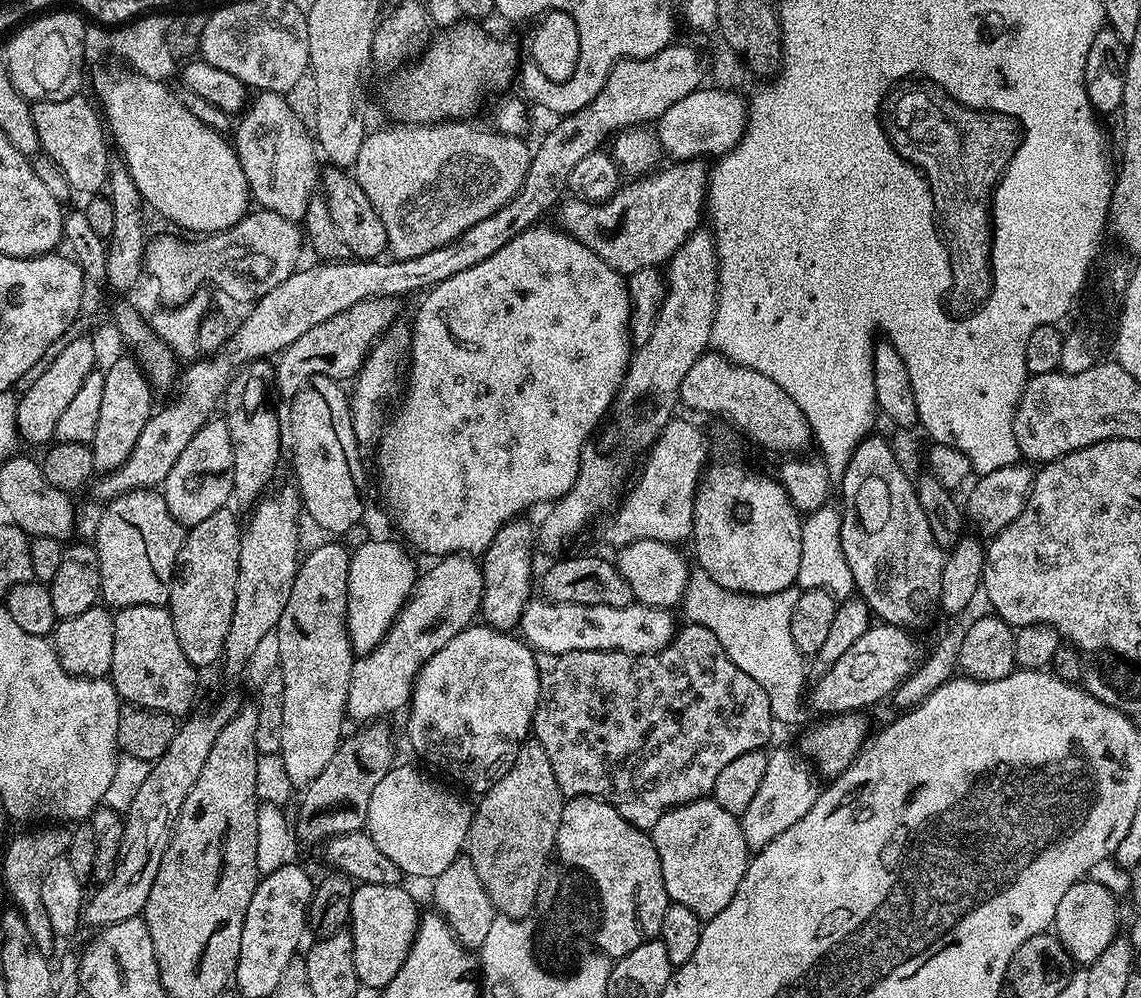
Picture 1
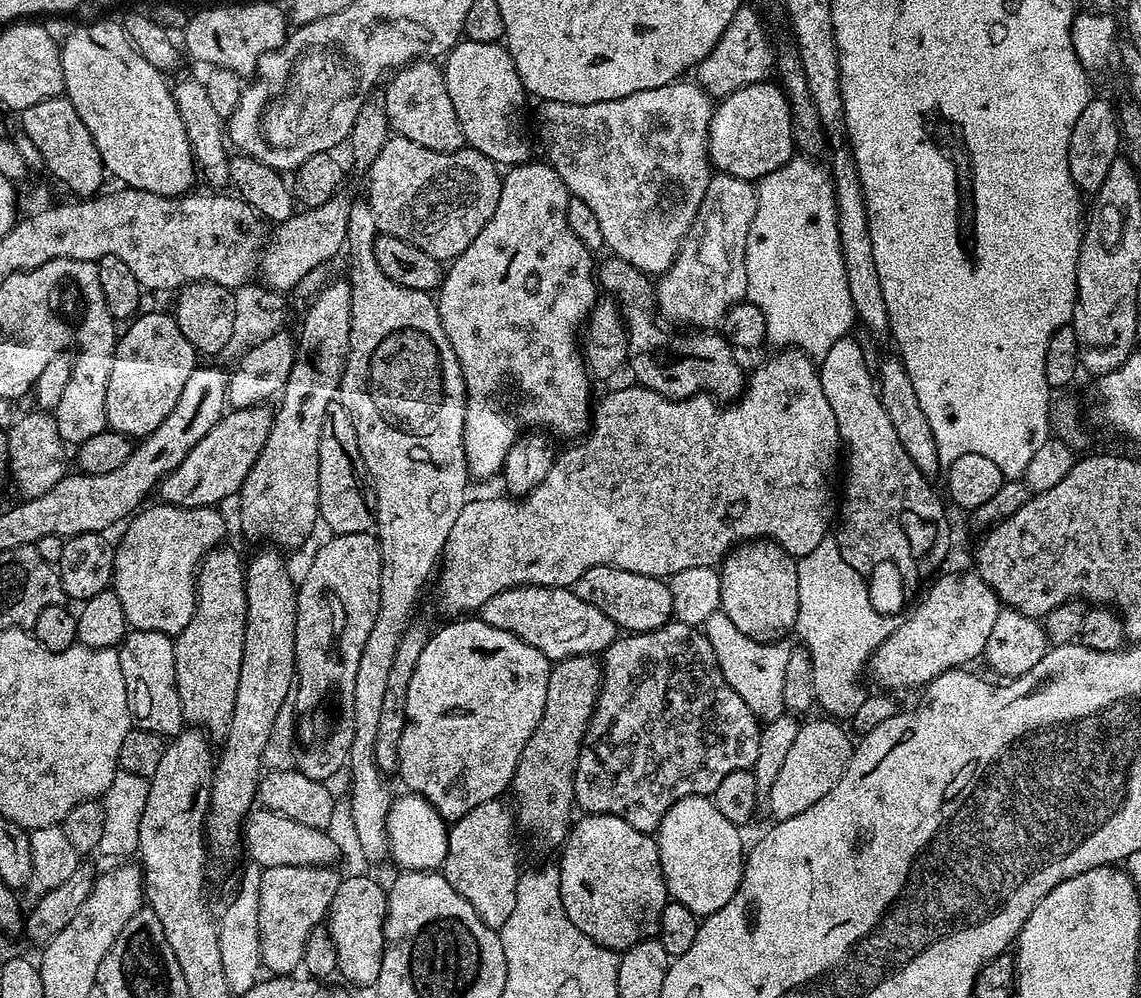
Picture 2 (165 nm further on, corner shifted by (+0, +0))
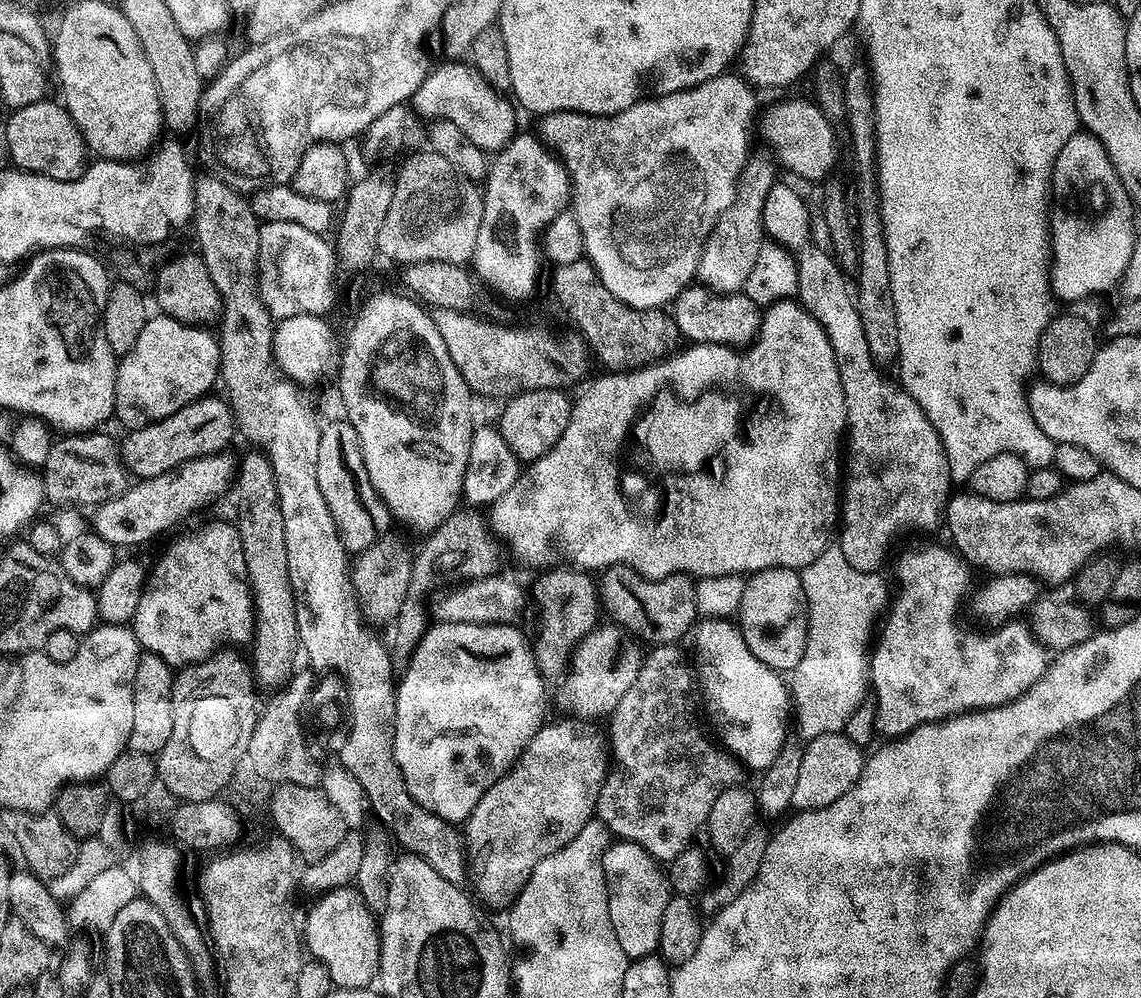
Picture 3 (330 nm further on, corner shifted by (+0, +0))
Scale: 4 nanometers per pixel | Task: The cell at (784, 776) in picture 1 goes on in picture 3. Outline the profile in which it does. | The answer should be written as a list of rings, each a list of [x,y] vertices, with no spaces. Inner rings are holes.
[[[832,733],[818,737],[807,743],[800,753],[798,766],[798,783],[794,790],[792,808],[796,810],[811,810],[830,806],[842,794],[846,794],[855,786],[864,773],[866,752],[863,752],[848,734]]]

